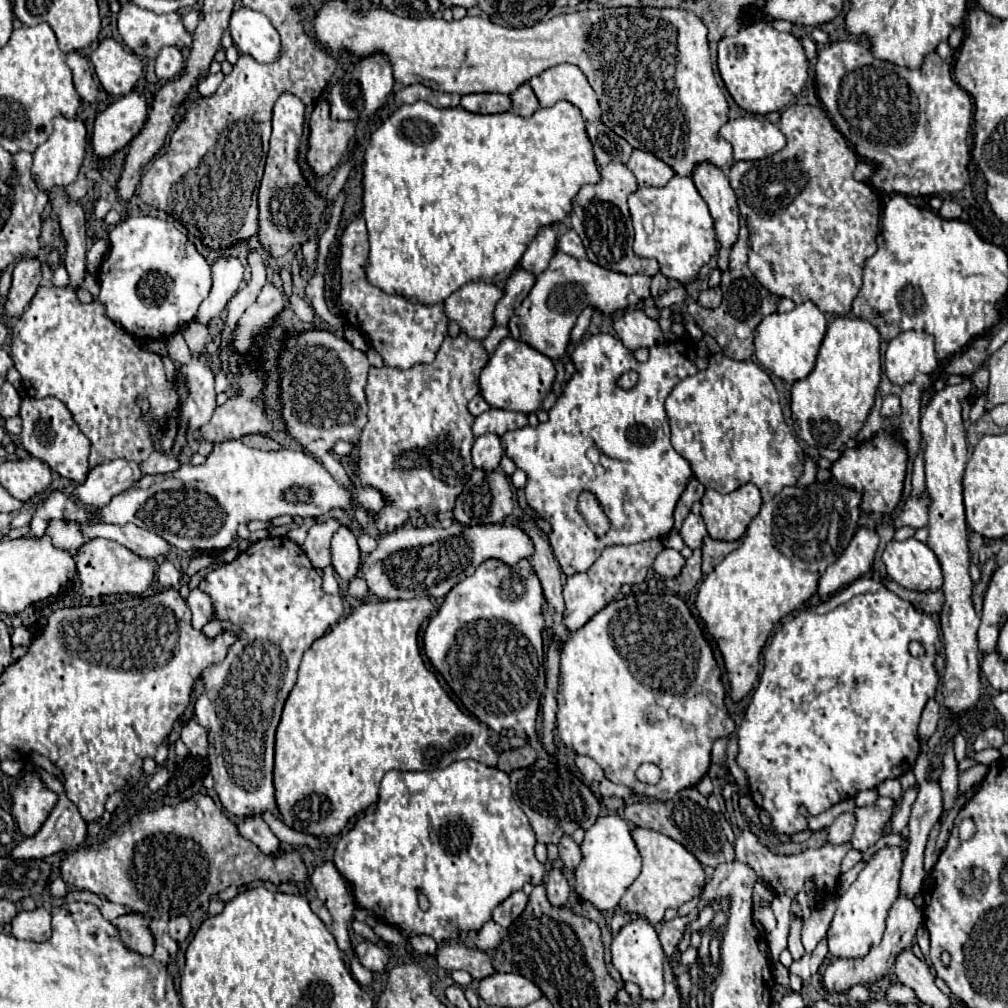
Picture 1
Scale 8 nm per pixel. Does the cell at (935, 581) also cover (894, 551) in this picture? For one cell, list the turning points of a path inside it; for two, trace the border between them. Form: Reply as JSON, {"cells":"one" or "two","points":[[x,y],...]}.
{"cells":"one","points":[[931,563],[910,545]]}

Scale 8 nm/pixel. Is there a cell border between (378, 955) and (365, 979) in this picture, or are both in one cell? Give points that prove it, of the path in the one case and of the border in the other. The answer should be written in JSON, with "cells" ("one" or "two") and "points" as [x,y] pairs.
{"cells":"two","points":[[355,954],[357,954],[359,962],[361,962],[361,964],[365,966],[367,970],[370,970],[375,975]]}

